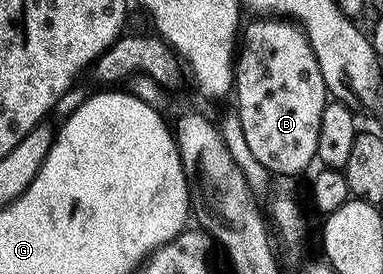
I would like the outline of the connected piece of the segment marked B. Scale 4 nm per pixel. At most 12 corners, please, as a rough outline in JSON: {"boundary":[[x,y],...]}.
{"boundary":[[253,19],[235,112],[272,174],[316,160],[329,100],[300,26]]}

